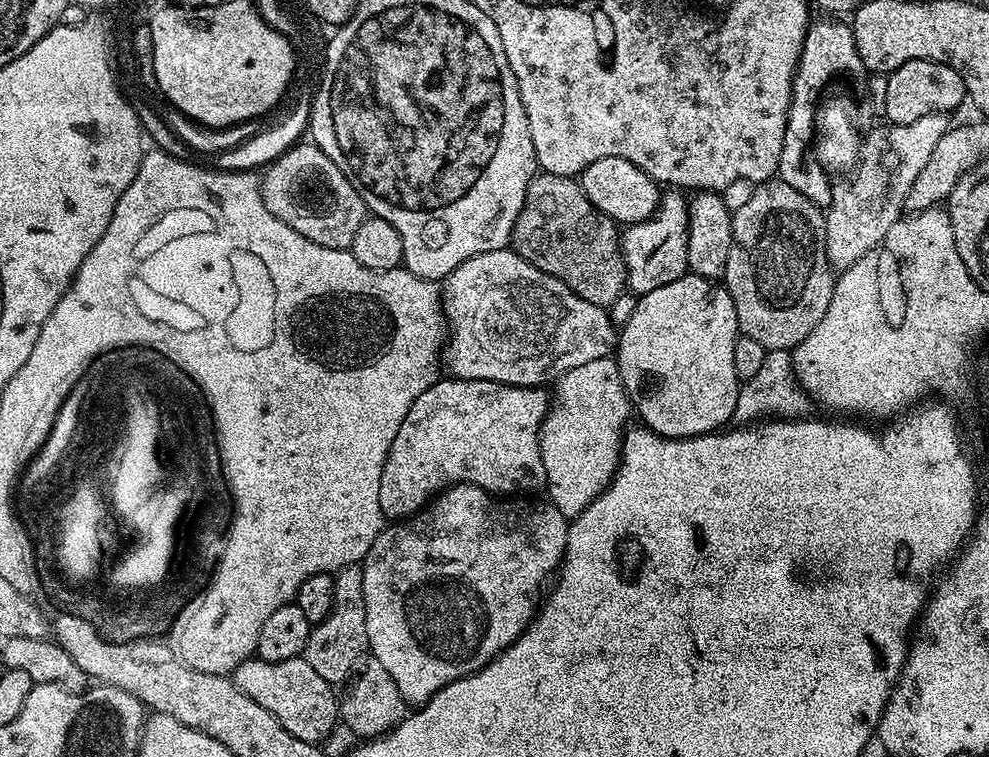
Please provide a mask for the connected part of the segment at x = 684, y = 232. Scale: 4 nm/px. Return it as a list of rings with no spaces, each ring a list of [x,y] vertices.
[[[668,190],[660,197],[660,204],[655,214],[646,222],[627,225],[622,232],[624,249],[624,265],[628,271],[627,291],[635,292],[637,297],[646,295],[650,290],[658,290],[658,286],[666,286],[679,276],[689,271],[687,262],[688,209],[689,201],[680,197],[679,191]]]

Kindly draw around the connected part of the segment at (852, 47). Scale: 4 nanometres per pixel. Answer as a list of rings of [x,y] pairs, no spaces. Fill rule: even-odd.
[[[820,22],[813,23],[807,32],[799,66],[796,68],[792,84],[792,102],[788,107],[787,131],[783,135],[782,154],[779,155],[777,177],[786,181],[786,170],[798,172],[802,176],[807,156],[814,141],[817,110],[824,98],[824,91],[830,80],[836,76],[846,76],[860,92],[867,89],[868,71],[858,54],[856,39],[847,23]]]

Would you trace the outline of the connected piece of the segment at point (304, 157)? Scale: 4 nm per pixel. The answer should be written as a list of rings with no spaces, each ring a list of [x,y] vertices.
[[[311,142],[297,143],[263,169],[260,197],[274,218],[286,222],[290,230],[323,248],[351,249],[358,226],[366,218],[358,190],[350,186],[346,174],[322,154],[320,147]]]

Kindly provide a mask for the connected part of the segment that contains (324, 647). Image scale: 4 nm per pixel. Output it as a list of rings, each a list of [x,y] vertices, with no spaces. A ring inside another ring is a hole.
[[[362,567],[342,568],[334,576],[334,606],[331,614],[321,624],[313,627],[304,647],[304,659],[333,686],[340,683],[361,663],[360,655],[368,652],[366,634],[366,598],[362,594]],[[360,660],[360,661],[359,661]],[[357,663],[357,664],[356,664]],[[356,664],[356,665],[355,665]]]

